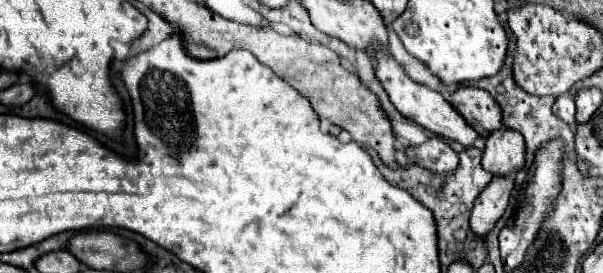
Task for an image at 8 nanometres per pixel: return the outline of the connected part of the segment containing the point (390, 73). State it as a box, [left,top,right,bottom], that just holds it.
[375,48,479,146]

